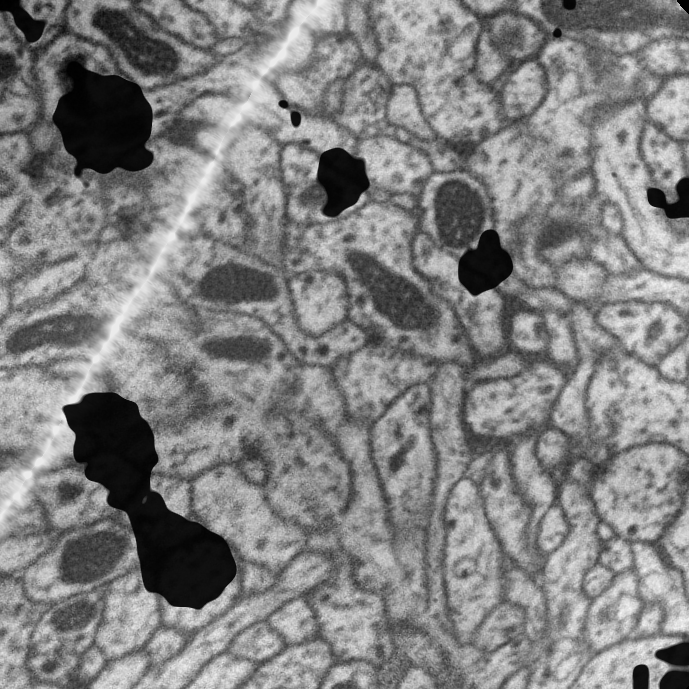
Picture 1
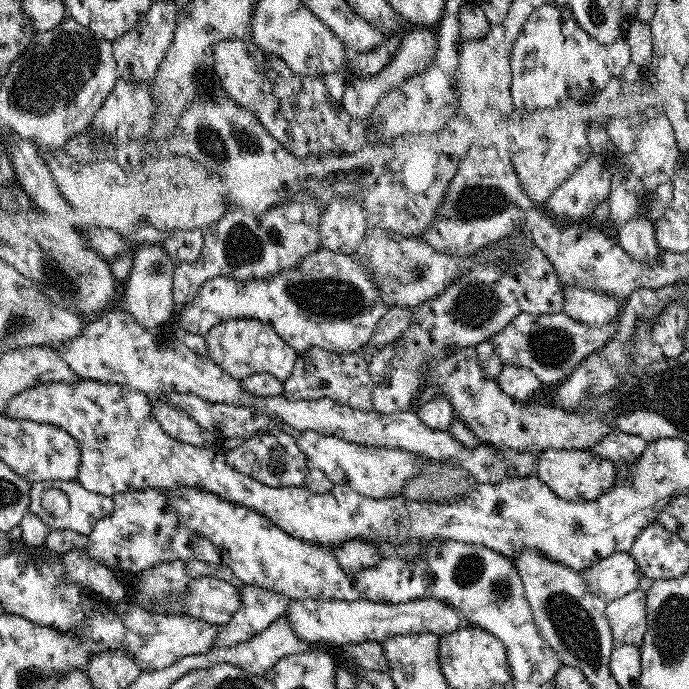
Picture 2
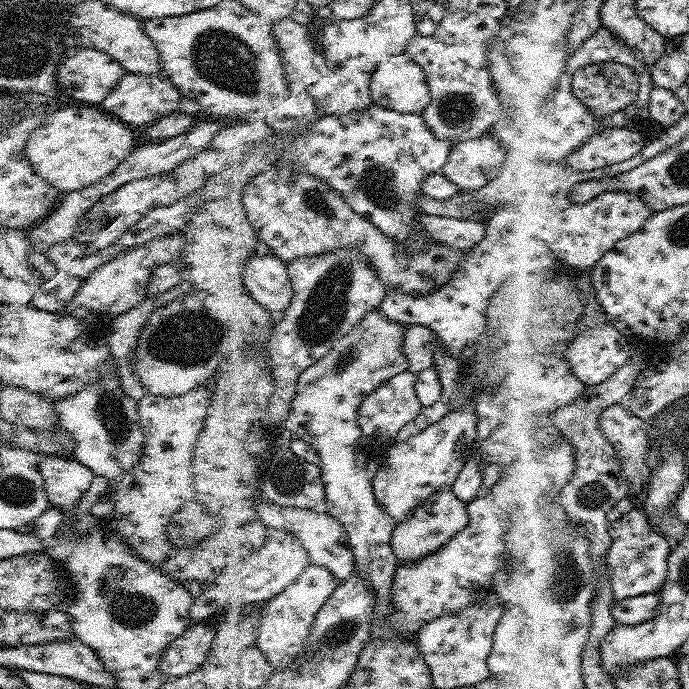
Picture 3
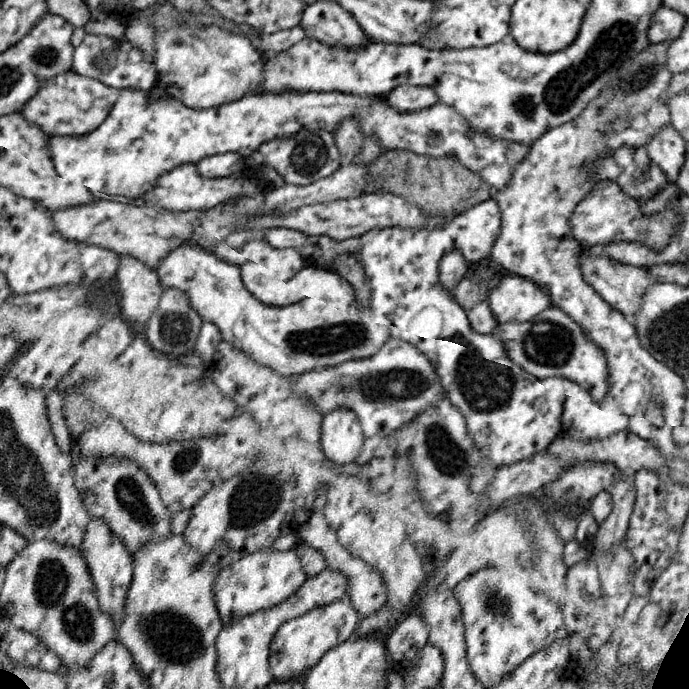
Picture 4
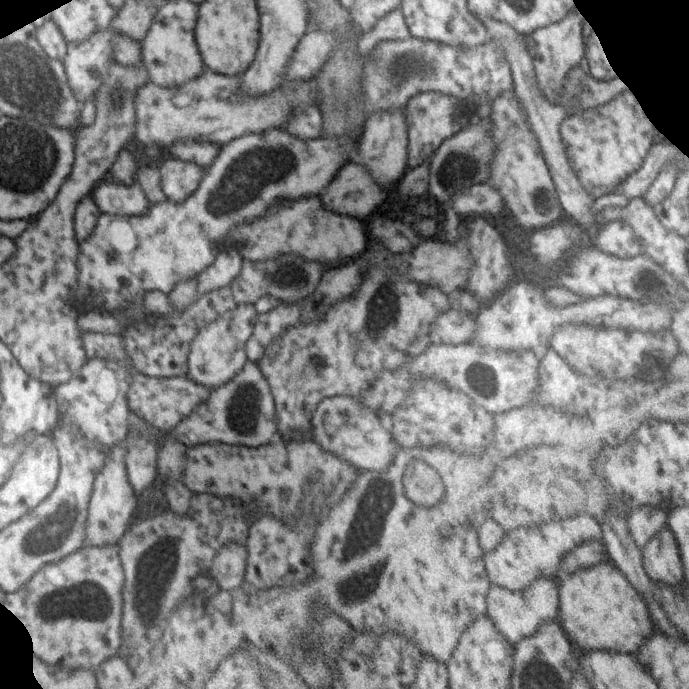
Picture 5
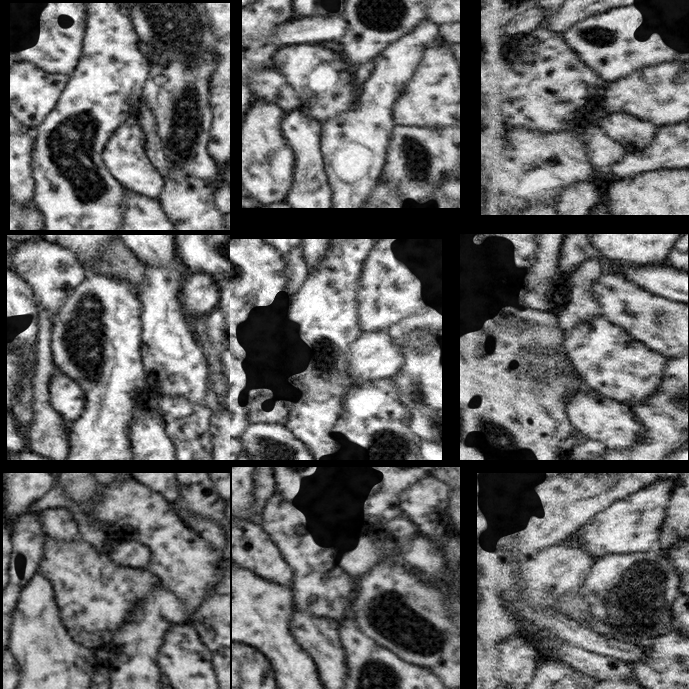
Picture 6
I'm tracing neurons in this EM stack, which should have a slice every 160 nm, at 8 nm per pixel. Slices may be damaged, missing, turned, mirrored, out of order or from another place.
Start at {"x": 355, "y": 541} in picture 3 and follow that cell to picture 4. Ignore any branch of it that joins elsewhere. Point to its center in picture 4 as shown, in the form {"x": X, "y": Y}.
{"x": 344, "y": 321}

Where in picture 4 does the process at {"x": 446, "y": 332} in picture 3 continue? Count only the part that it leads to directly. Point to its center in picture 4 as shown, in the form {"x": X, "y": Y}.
{"x": 512, "y": 410}

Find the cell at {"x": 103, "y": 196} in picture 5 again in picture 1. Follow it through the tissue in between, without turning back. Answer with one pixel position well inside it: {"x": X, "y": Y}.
{"x": 490, "y": 63}

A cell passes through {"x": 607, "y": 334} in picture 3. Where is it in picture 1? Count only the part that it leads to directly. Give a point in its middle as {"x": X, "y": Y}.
{"x": 523, "y": 90}

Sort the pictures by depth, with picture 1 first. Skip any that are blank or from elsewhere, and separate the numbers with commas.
1, 5, 6, 2, 4, 3

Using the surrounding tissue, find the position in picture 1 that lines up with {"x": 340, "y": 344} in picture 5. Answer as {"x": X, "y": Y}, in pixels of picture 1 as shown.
{"x": 401, "y": 282}

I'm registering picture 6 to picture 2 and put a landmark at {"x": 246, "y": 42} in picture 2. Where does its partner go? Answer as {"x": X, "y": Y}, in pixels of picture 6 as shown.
{"x": 607, "y": 396}

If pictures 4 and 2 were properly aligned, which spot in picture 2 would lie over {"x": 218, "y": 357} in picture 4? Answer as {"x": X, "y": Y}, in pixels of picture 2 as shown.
{"x": 212, "y": 248}

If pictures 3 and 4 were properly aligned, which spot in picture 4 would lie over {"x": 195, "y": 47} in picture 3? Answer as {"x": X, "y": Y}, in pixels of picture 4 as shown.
{"x": 496, "y": 638}

